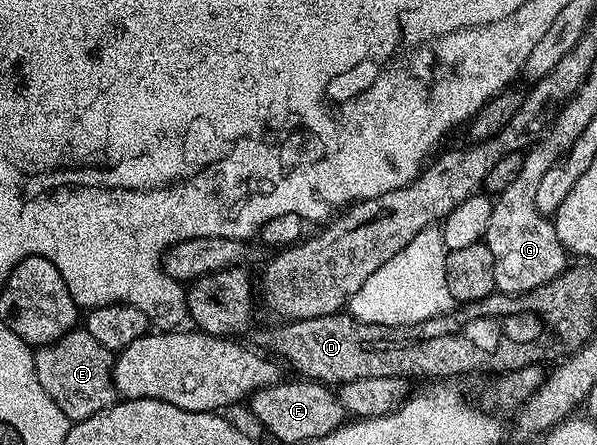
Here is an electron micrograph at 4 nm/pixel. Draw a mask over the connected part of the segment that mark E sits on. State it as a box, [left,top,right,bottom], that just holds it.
[34,329,116,421]

